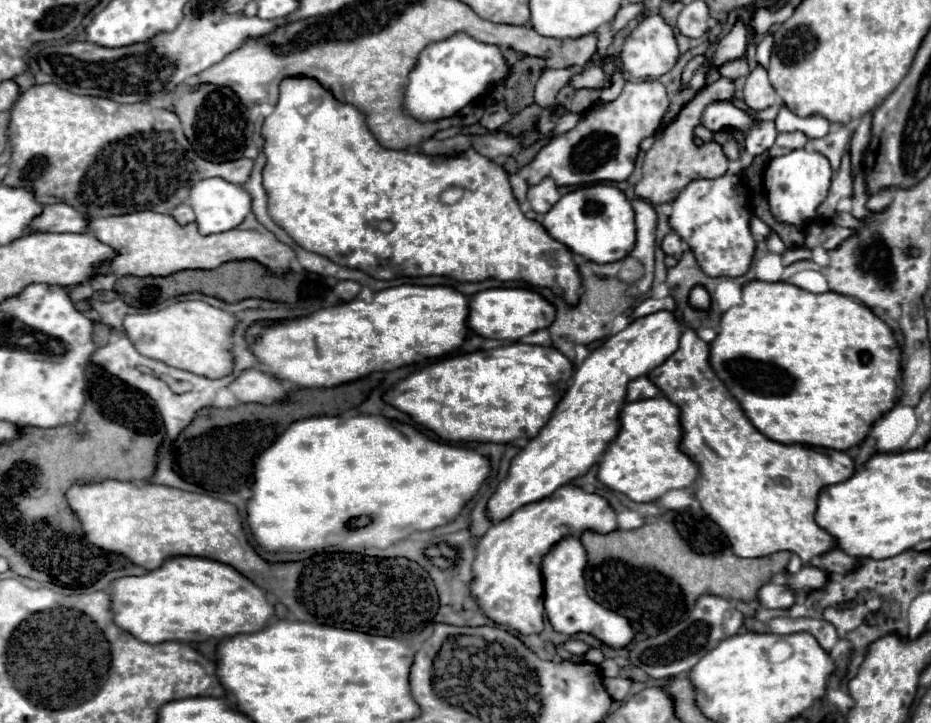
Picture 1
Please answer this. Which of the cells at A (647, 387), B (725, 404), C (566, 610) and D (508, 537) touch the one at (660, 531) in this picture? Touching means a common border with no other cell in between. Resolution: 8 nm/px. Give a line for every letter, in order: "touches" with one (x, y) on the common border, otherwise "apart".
A: apart
B: touches (731, 544)
C: touches (594, 599)
D: touches (598, 533)

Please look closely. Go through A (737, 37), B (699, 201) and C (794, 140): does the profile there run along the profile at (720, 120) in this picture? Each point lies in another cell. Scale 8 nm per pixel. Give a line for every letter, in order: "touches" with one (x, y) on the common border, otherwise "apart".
A: apart
B: apart
C: apart

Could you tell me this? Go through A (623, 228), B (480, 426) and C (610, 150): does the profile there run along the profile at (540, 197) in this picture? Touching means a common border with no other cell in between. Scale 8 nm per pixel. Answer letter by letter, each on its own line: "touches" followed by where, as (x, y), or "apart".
A: touches (550, 207)
B: apart
C: touches (544, 179)

